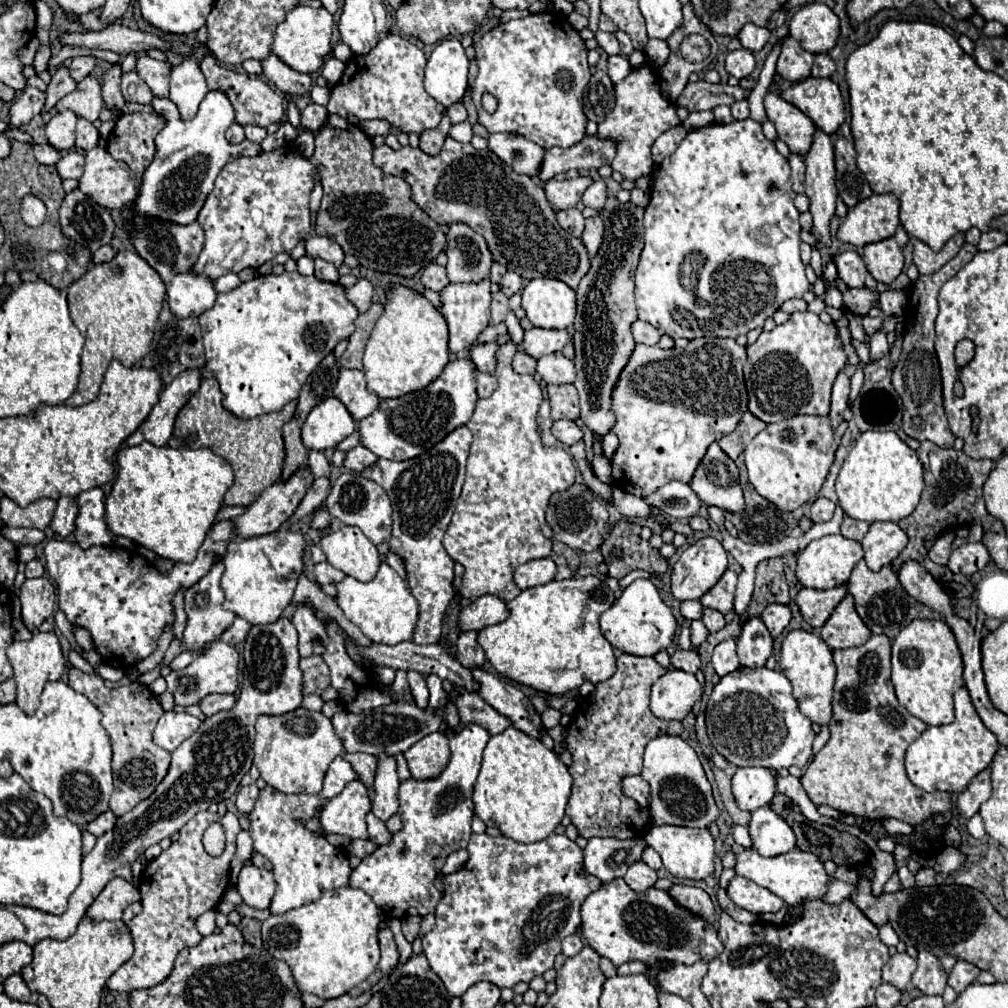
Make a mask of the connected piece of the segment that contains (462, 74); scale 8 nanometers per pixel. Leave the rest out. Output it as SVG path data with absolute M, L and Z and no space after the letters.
M458 38L438 42L426 64L426 92L444 106L460 102L468 88L468 66L470 60Z

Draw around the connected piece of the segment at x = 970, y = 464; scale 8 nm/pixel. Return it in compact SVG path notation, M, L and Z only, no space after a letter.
M920 442L920 448L916 450L920 462L924 464L924 482L926 488L922 492L920 504L916 506L914 514L900 520L900 528L908 534L908 546L902 550L902 554L892 562L892 570L900 572L902 564L908 560L922 562L936 542L940 534L946 530L952 530L954 526L972 526L982 524L984 532L992 530L998 534L1004 534L1004 526L1000 520L988 514L982 498L982 486L984 480L988 480L994 462L992 460L972 460L964 452L958 452L954 448L944 450L932 442Z

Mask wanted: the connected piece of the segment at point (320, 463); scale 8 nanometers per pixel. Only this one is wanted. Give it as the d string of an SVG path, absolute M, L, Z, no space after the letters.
M310 452L308 456L308 468L312 470L312 474L316 478L330 478L330 462L326 460L326 456L322 452Z

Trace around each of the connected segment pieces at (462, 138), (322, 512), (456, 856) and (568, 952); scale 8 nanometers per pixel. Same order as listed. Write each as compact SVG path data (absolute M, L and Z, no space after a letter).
M466 120L466 122L454 124L454 126L450 128L450 136L452 136L454 140L458 140L458 142L470 142L470 138L472 138L472 126L470 126L470 122Z
M316 508L314 514L312 514L312 522L310 522L310 528L314 530L328 530L332 526L332 514L328 512L328 508Z
M466 850L452 852L452 854L448 856L448 860L446 860L444 868L442 868L442 874L452 874L452 872L458 872L458 870L464 866L464 862L466 862L466 860L468 860L468 852L466 852Z
M572 934L572 936L566 936L564 940L562 940L562 954L564 956L574 956L574 954L578 954L580 950L582 950L582 940L580 940L580 936L578 934Z

